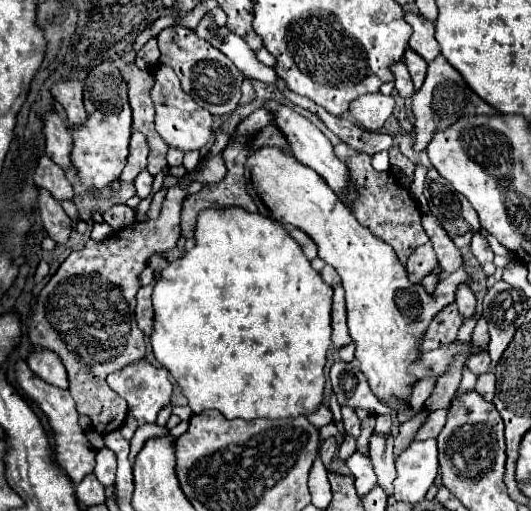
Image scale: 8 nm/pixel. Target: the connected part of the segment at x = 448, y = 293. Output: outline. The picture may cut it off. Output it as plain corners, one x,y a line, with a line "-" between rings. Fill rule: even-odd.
258,148
248,156
246,188
262,216
306,232
318,246
318,256
336,268
346,290
348,328
356,344
354,356
360,370
382,404
390,406
390,400
396,398
408,406
416,384
408,368
422,356
418,340
422,340
422,332
426,332
430,320
446,304
454,302
458,284
472,282
470,274
464,268
458,268
454,274
442,274
436,294
426,294
422,286
408,280
392,248
364,228
314,170
302,166
292,154
288,156
280,148

